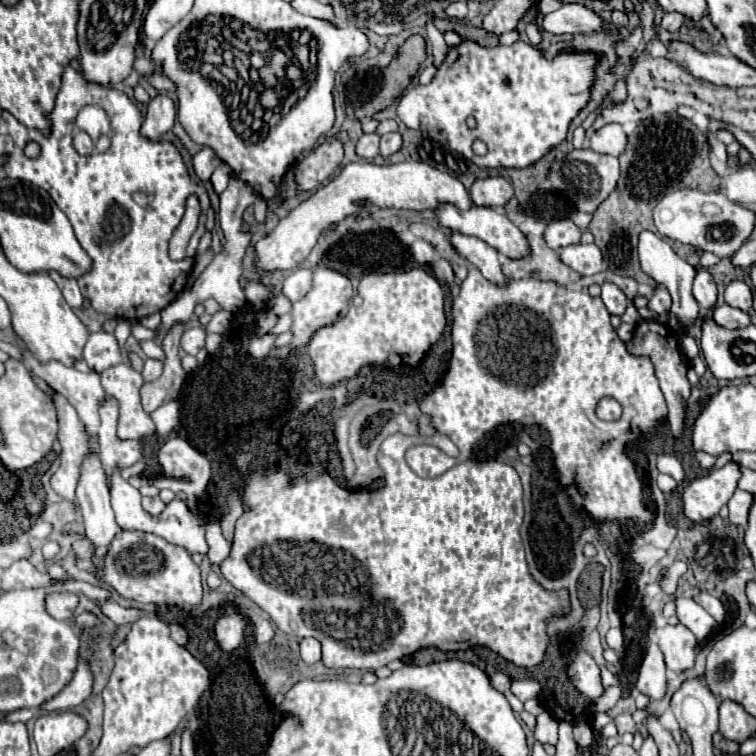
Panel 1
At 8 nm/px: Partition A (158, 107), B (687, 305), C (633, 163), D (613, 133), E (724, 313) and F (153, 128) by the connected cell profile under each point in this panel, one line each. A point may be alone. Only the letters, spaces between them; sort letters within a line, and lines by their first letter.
A F
B
C
D
E

